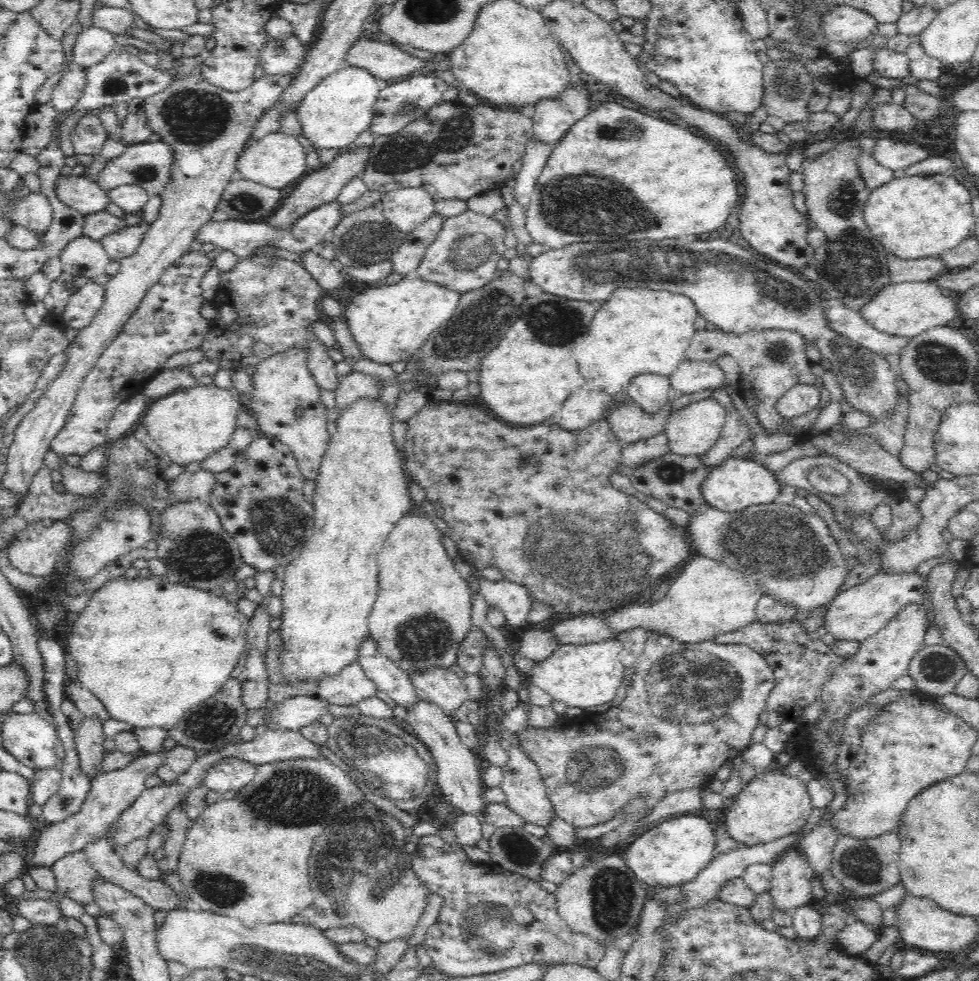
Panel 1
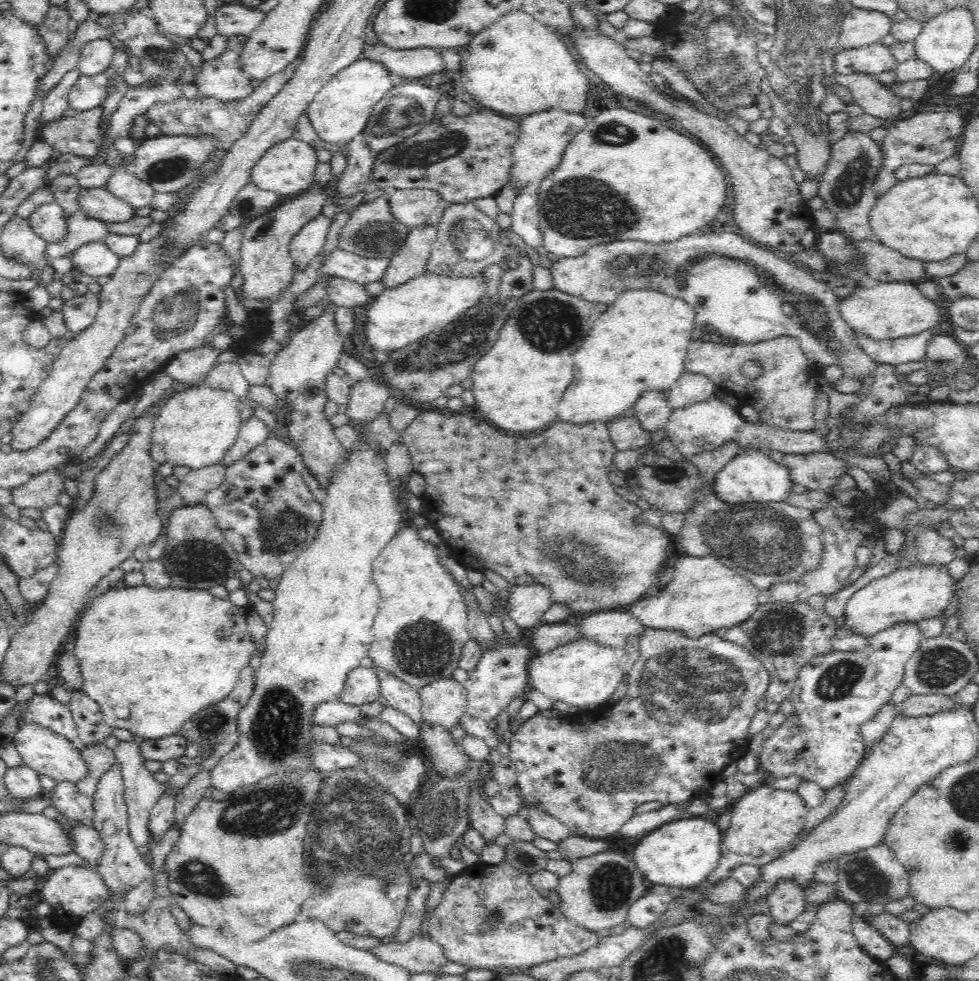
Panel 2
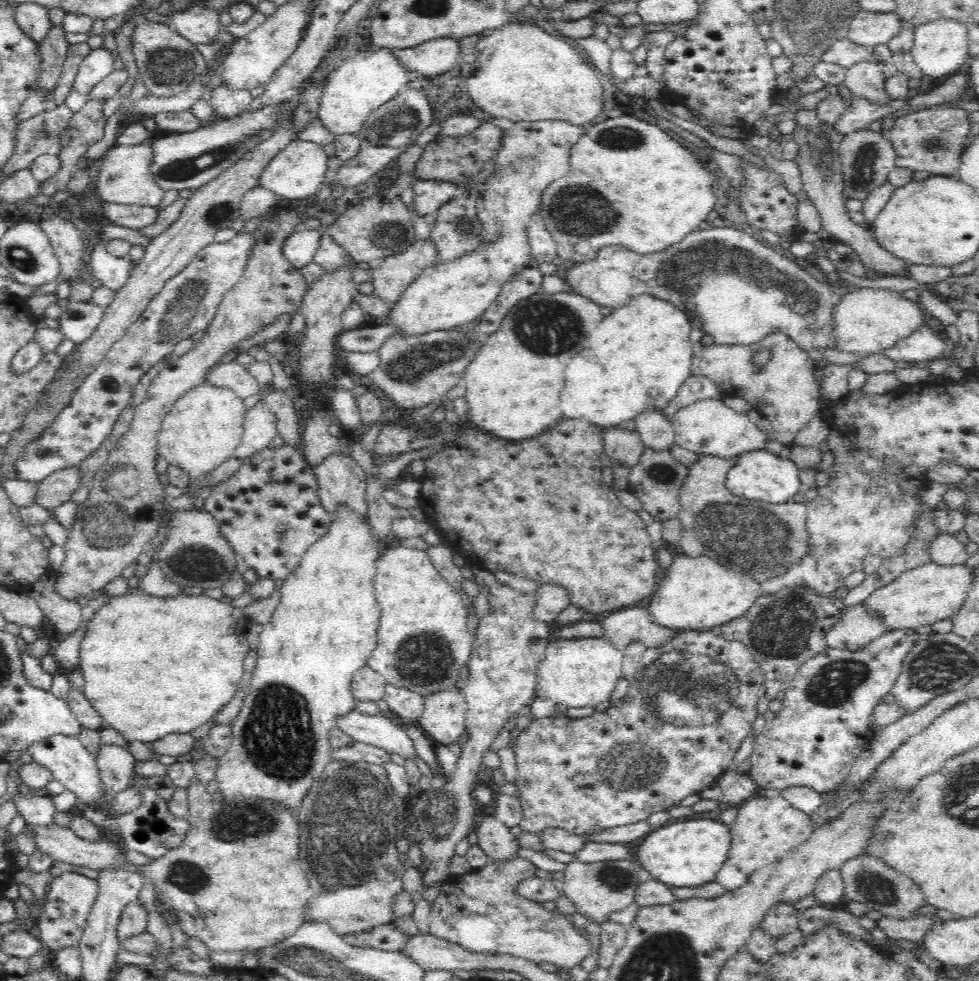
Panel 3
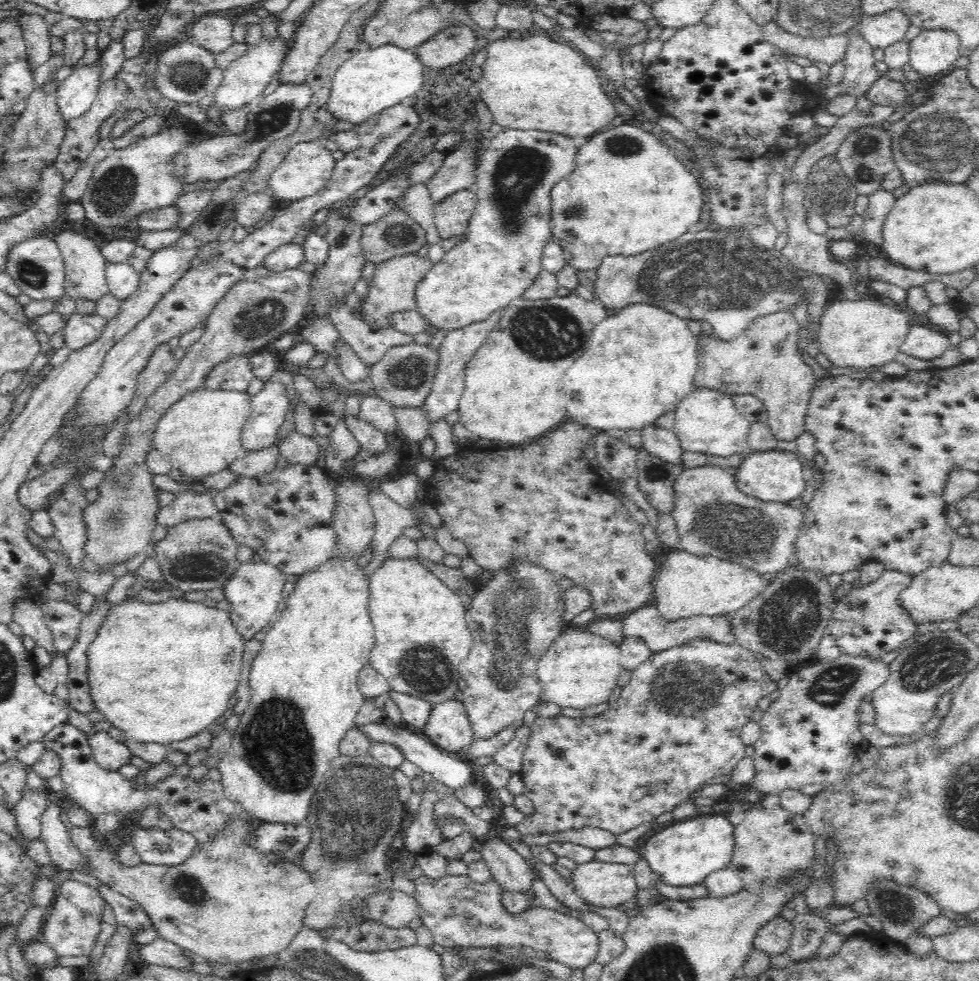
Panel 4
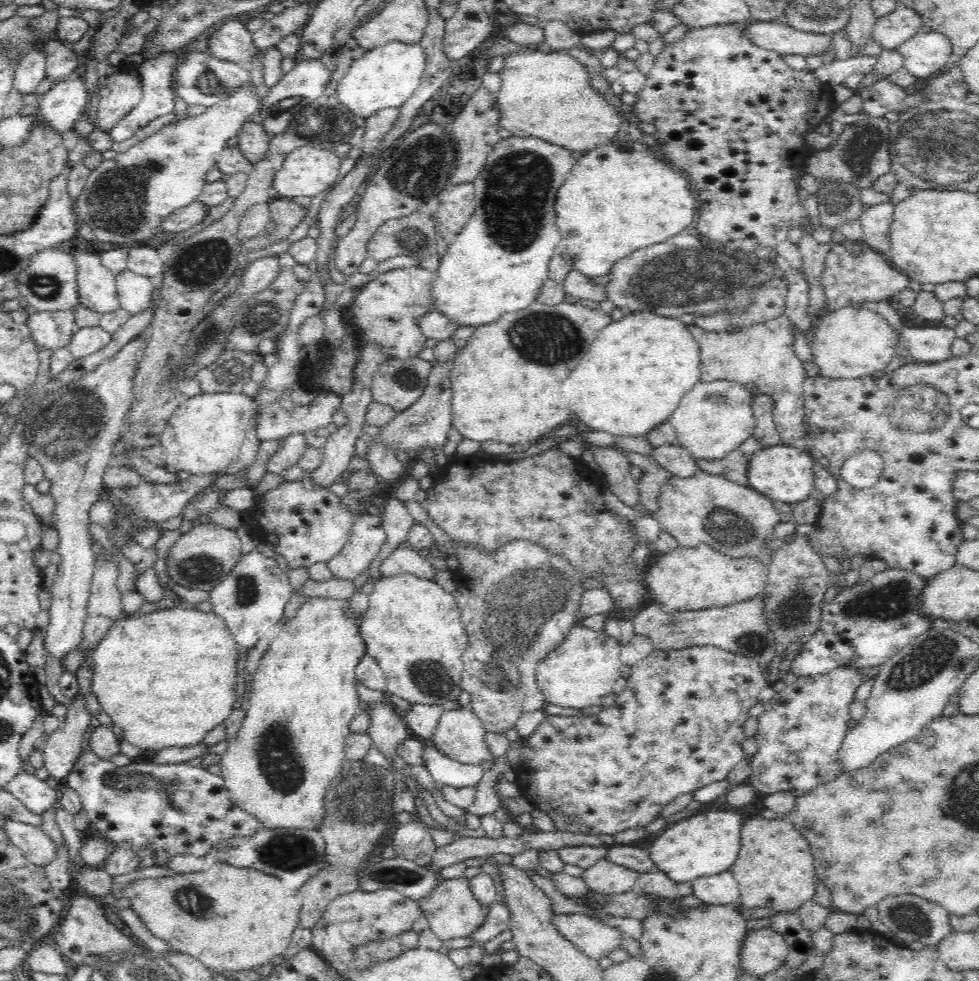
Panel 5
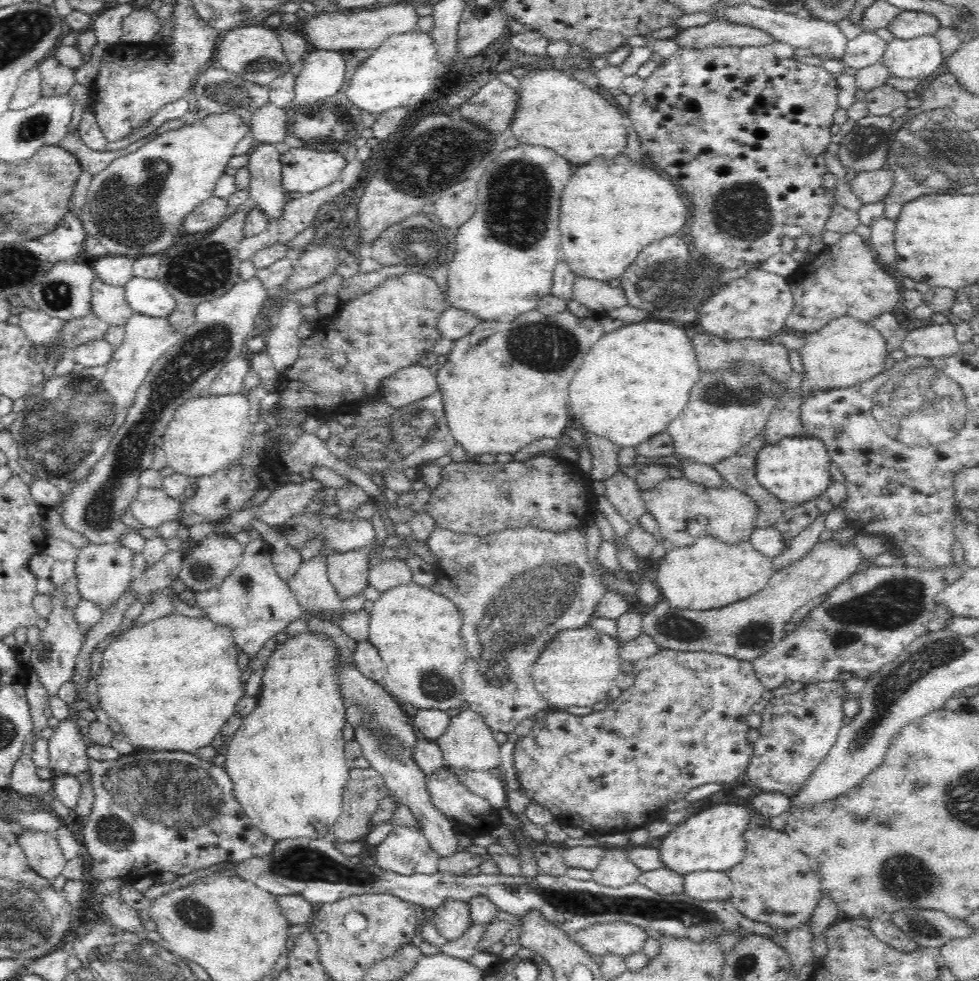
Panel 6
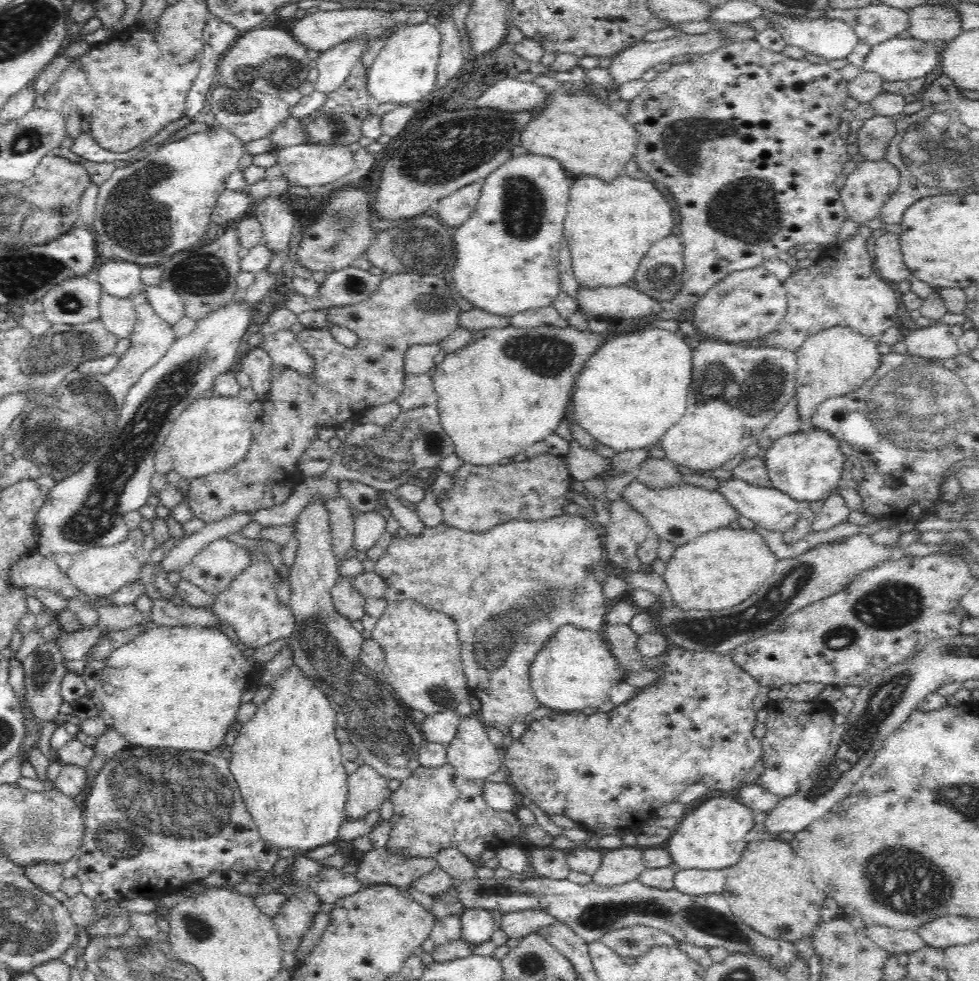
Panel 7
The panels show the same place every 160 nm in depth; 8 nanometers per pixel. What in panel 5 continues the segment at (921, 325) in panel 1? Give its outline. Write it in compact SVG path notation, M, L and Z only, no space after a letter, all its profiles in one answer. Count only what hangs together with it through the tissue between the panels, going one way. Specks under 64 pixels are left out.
M844 307L815 320L809 339L818 375L828 378L856 379L878 375L895 356L898 334L881 314L864 307Z

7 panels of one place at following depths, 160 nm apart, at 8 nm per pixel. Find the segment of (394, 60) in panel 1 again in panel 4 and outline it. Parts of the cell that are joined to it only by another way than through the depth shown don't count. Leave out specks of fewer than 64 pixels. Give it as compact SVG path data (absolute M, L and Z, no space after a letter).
M454 23L416 47L415 52L422 64L434 73L446 68L456 70L456 65L473 53L476 40L476 33L470 26Z

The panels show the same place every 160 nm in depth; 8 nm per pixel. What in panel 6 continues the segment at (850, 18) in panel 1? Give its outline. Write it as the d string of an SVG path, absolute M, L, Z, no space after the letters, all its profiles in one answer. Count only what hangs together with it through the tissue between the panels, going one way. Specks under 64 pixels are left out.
M902 11L889 26L895 38L910 40L918 36L934 36L941 24L932 13Z

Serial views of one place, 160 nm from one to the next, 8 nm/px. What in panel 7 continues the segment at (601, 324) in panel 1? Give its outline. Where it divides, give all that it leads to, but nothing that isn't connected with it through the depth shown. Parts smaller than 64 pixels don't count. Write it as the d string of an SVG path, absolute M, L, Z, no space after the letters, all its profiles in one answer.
M647 325L605 340L577 376L571 404L576 424L617 452L649 448L678 424L692 384L693 350L683 337Z

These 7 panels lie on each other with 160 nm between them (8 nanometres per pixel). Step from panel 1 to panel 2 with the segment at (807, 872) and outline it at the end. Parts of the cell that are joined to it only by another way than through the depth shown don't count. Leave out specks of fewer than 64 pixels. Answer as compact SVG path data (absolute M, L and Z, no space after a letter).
M782 880L774 886L774 890L767 896L770 905L769 915L773 924L790 924L804 912L807 900L804 888L793 880Z

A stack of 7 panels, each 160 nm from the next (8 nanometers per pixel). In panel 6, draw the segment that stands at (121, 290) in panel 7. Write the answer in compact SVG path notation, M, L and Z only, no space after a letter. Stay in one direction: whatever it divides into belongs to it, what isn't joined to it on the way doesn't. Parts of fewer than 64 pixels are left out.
M102 256L93 264L98 280L116 287L126 287L135 276L134 258L130 256Z

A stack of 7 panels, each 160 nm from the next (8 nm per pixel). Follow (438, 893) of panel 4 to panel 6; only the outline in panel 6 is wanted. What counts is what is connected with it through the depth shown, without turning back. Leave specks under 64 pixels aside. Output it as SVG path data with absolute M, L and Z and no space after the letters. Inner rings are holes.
M458 900L447 901L436 909L432 921L437 932L447 941L456 940L471 926L470 904ZM622 921L594 924L574 932L572 936L591 954L617 954L623 957L642 952L644 942L649 938L644 928Z

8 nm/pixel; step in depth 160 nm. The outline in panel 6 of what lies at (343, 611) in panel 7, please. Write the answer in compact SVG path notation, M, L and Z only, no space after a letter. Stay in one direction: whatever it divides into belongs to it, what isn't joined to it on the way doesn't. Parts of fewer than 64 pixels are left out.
M374 540L374 544L362 550L350 550L350 552L326 556L329 581L342 600L362 594L368 586L368 575L371 569L368 561L376 552L376 548L378 543Z

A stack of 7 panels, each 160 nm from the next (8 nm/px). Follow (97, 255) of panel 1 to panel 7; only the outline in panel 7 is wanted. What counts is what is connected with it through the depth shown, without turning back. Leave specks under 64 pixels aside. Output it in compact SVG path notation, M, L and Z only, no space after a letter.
M144 286L144 290L150 306L168 324L176 324L178 320L186 317L184 301L178 292L166 286Z

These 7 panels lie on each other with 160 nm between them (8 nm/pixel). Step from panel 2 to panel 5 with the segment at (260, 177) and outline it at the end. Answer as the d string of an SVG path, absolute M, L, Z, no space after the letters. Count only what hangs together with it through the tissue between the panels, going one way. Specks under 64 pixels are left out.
M306 145L296 148L282 163L273 183L273 195L277 198L292 199L294 196L316 196L327 190L340 176L343 161L334 151Z

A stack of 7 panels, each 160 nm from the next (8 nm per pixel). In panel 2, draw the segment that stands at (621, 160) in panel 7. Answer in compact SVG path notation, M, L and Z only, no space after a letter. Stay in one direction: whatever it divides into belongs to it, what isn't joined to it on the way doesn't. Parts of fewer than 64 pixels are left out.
M506 12L494 24L474 36L460 49L459 54L460 78L470 98L475 104L479 103L482 109L518 118L522 114L530 115L548 108L558 108L574 114L583 114L586 108L586 94L590 90L590 83L586 74L580 71L571 46L563 37L550 32L548 25L538 22L527 12Z

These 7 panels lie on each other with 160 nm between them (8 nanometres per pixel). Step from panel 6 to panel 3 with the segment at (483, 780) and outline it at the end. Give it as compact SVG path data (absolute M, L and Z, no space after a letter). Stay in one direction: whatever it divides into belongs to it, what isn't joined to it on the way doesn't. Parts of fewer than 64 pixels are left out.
M354 709L336 720L336 727L351 736L355 741L383 748L389 753L398 754L406 760L417 757L414 742L406 730L392 723L384 715L362 714Z

